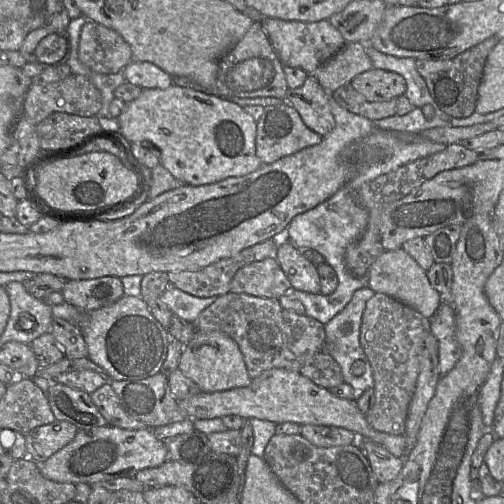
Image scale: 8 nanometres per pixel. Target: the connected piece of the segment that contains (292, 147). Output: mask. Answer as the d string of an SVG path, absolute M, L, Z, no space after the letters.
M283 101L280 104L265 106L261 117L256 120L255 152L262 164L270 164L306 147L314 146L320 143L322 138L305 126L294 107Z

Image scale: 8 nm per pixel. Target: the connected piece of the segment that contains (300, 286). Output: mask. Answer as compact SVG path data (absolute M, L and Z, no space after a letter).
M280 239L276 246L275 258L292 288L311 294L320 294L320 279L316 266L303 256L301 249L286 239Z

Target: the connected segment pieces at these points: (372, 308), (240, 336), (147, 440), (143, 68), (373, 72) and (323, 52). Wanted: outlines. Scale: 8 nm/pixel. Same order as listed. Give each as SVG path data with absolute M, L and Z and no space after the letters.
M375 293L367 301L361 319L359 342L372 369L375 400L365 415L375 430L404 435L408 409L420 370L420 355L430 332L429 319L386 294Z
M228 292L217 299L194 322L201 332L222 332L235 341L251 379L266 370L281 368L299 372L315 354L325 350L324 325L307 315L284 309L277 299Z
M107 425L78 430L72 441L40 464L41 473L49 480L72 484L134 478L140 470L158 467L168 460L165 443L155 438L153 429L128 430Z
M132 61L122 72L126 83L142 89L166 89L173 85L173 77L170 74L147 61Z
M374 67L355 76L350 85L368 102L397 99L406 91L406 83L401 75Z
M265 17L260 24L281 63L284 66L301 68L308 74L313 74L346 43L340 32L328 20L301 22Z

